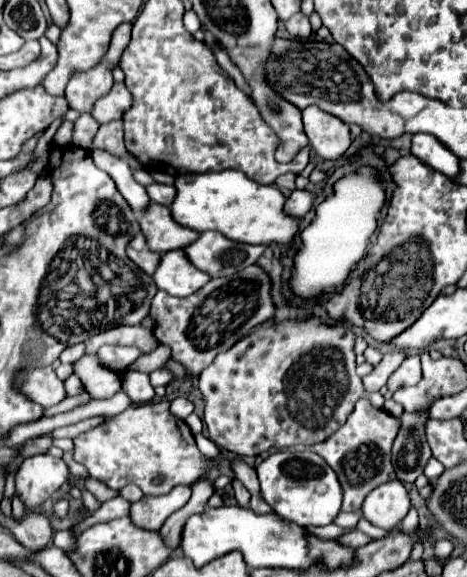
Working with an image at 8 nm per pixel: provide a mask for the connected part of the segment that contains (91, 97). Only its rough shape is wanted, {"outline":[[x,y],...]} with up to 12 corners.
{"outline":[[131,23],[115,29],[99,65],[71,75],[71,109],[91,111],[111,89],[111,71],[129,45]]}

